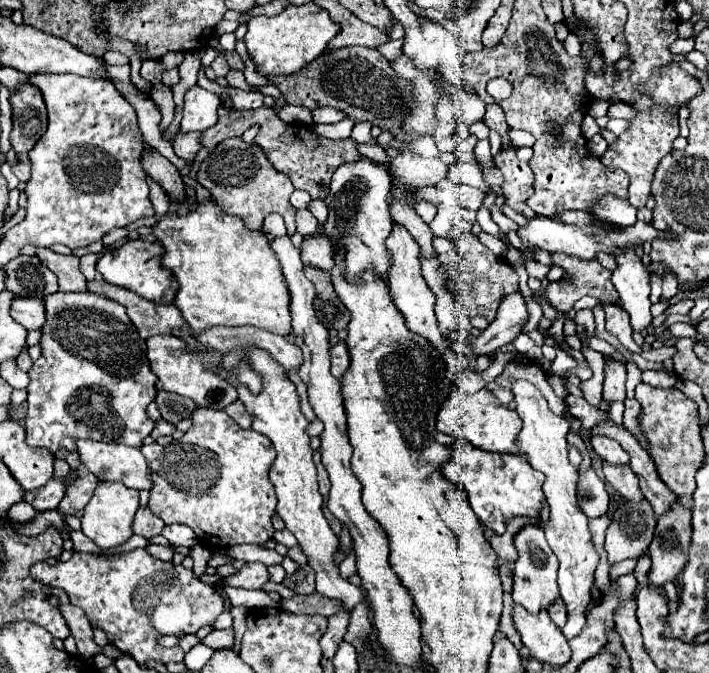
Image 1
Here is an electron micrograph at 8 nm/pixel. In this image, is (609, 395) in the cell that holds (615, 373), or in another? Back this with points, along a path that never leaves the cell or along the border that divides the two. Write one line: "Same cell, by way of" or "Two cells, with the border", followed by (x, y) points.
Same cell, by way of (610, 384)

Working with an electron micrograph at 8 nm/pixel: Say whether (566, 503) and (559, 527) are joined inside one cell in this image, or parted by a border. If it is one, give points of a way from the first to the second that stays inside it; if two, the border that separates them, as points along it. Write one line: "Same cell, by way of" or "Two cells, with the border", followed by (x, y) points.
Same cell, by way of (560, 515)

